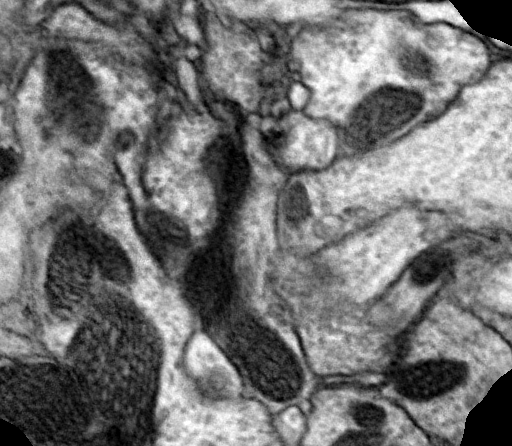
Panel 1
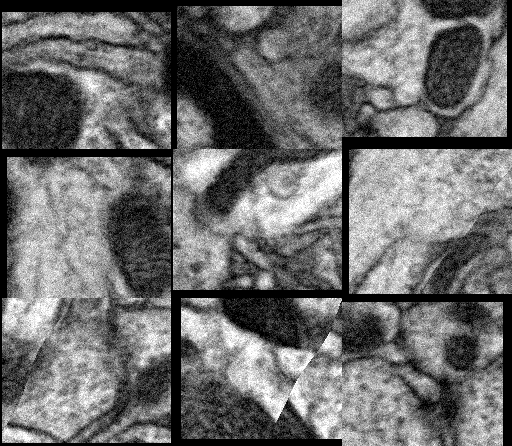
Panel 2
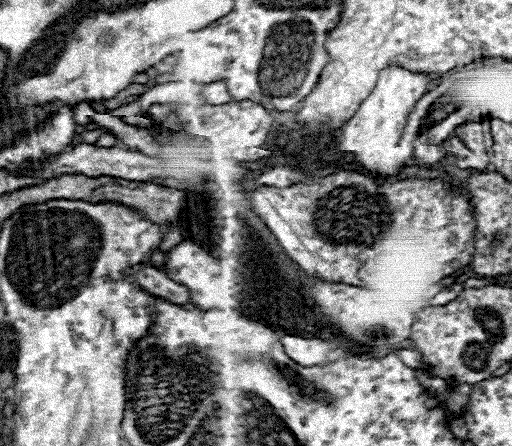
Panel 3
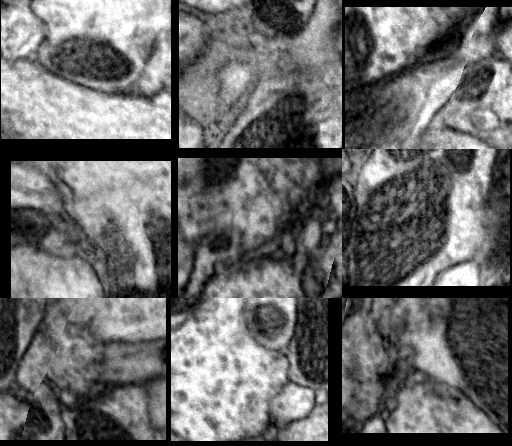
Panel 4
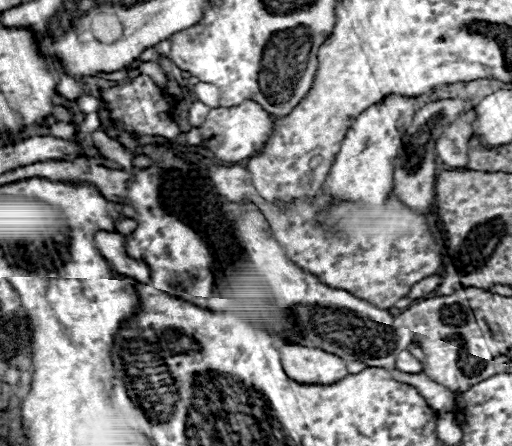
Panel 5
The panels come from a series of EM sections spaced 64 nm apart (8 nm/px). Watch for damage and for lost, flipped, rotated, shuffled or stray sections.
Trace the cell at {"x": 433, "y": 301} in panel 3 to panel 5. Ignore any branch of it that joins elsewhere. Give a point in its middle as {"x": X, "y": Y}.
{"x": 487, "y": 246}

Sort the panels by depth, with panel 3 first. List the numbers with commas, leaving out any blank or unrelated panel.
3, 2, 5, 1, 4

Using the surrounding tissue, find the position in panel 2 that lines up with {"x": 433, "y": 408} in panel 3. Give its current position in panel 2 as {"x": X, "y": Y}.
{"x": 422, "y": 407}

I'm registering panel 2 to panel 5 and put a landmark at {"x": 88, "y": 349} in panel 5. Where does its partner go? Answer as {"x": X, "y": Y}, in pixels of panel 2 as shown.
{"x": 77, "y": 217}

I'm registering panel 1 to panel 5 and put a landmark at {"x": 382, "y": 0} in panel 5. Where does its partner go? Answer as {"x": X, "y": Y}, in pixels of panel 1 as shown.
{"x": 495, "y": 121}

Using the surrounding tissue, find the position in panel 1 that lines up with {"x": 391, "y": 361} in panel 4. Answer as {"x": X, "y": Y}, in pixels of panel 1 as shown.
{"x": 265, "y": 34}

